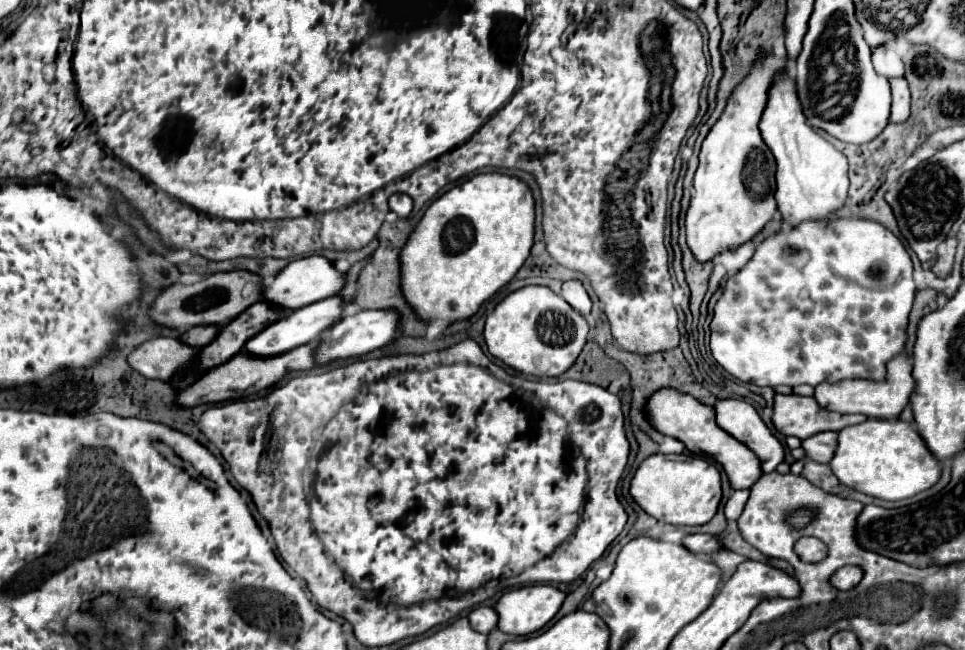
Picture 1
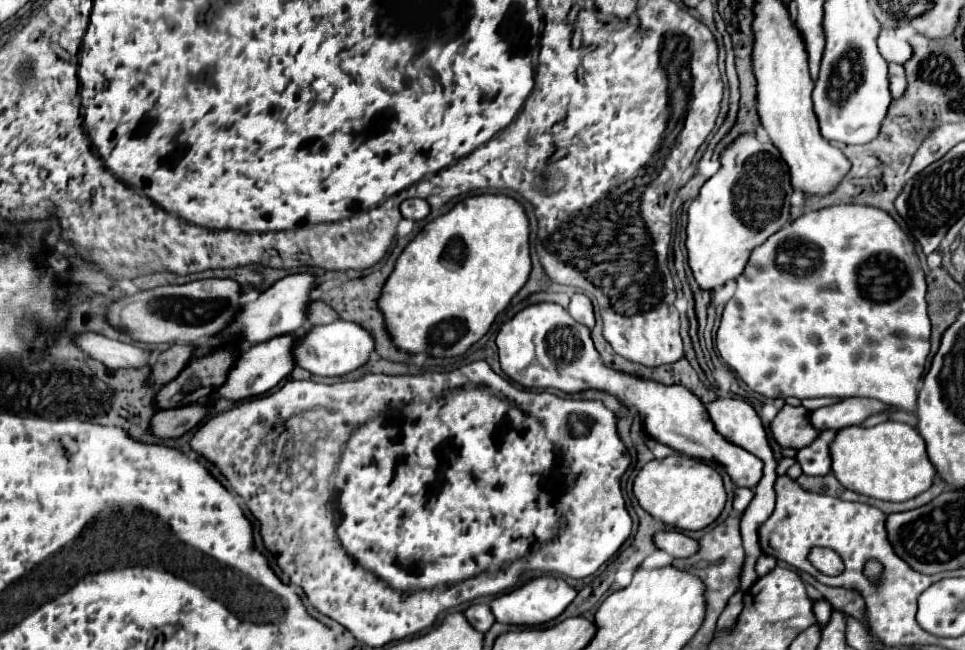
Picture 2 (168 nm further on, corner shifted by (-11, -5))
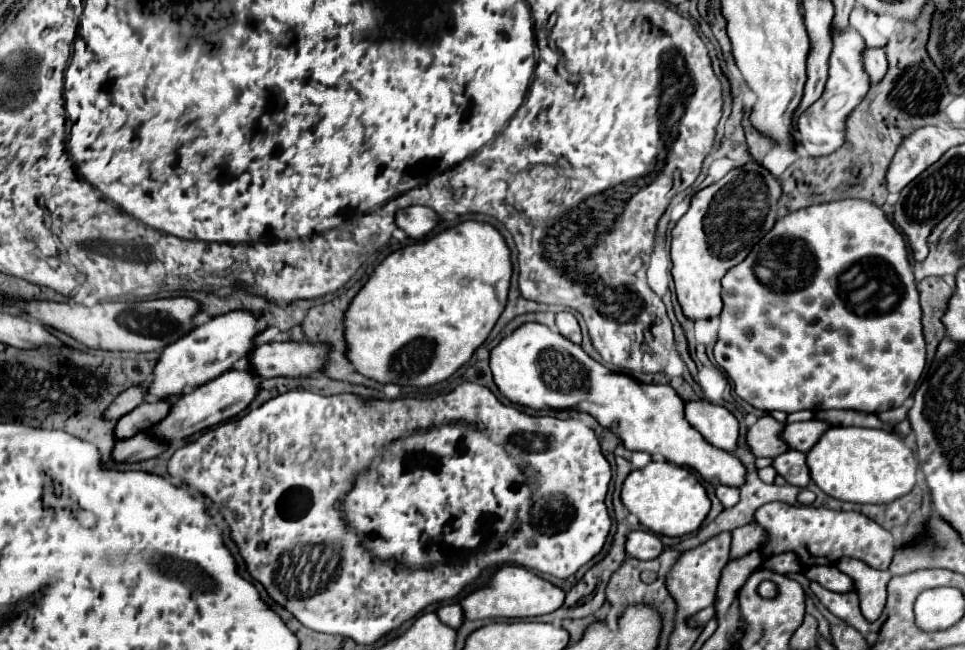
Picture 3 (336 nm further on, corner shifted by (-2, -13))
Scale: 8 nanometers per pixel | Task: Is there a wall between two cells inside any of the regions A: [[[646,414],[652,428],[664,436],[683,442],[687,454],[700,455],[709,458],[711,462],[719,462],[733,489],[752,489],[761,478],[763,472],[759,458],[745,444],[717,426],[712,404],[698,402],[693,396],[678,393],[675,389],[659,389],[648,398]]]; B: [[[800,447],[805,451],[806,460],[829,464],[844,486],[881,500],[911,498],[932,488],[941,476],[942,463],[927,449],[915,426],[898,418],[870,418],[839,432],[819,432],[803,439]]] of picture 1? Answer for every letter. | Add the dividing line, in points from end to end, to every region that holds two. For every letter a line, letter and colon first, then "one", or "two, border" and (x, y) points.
A: one
B: two, border (838, 432), (836, 448), (828, 463)

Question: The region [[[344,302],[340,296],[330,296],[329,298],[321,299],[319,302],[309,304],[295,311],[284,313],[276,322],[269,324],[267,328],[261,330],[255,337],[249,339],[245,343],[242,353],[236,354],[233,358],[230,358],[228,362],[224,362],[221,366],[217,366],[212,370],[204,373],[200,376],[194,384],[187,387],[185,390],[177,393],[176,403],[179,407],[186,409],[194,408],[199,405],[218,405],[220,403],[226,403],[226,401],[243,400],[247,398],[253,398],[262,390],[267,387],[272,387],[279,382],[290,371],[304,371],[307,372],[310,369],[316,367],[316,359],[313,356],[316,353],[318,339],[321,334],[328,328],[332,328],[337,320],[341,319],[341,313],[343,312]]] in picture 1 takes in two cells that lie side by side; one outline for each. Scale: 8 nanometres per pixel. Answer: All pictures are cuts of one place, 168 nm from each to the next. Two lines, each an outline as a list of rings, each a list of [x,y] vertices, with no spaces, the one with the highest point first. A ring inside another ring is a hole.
[[[334,295],[298,310],[284,313],[276,322],[272,322],[267,328],[256,334],[255,337],[249,339],[245,343],[242,353],[257,358],[274,358],[274,356],[286,354],[299,346],[309,344],[309,342],[318,341],[322,333],[328,328],[332,328],[337,320],[341,319],[343,308],[344,302],[342,298]]]
[[[318,341],[309,342],[309,344],[299,346],[286,354],[274,356],[274,358],[257,358],[245,353],[236,354],[228,362],[208,370],[187,389],[178,392],[176,403],[179,407],[190,409],[199,405],[218,405],[226,403],[226,401],[253,398],[262,390],[279,382],[287,372],[294,370],[307,372],[316,367],[316,359],[313,354],[316,353],[317,345],[319,345]]]

